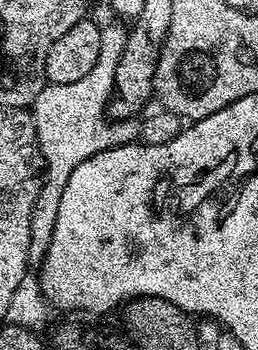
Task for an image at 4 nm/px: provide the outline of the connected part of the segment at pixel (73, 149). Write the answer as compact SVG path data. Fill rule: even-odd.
M107 27L102 30L102 49L98 49L98 62L86 77L79 81L70 81L70 85L48 83L38 93L34 104L36 121L36 139L40 143L40 154L46 174L40 184L40 195L36 199L36 207L32 210L32 240L28 250L28 262L39 265L44 262L44 254L54 233L54 221L58 213L58 201L62 197L62 189L74 173L74 169L91 155L105 151L113 146L116 135L114 128L106 120L108 105L116 90L114 73L118 69L118 57L122 57L122 49L128 40L127 30L120 27Z

